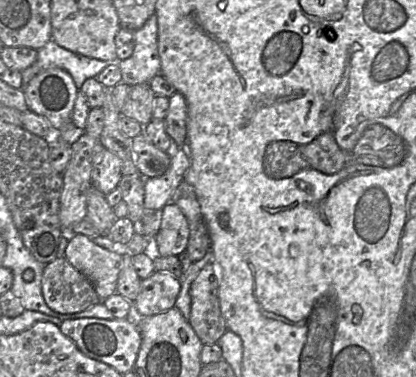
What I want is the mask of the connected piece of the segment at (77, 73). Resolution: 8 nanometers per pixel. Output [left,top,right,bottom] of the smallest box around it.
[20,39,115,92]

